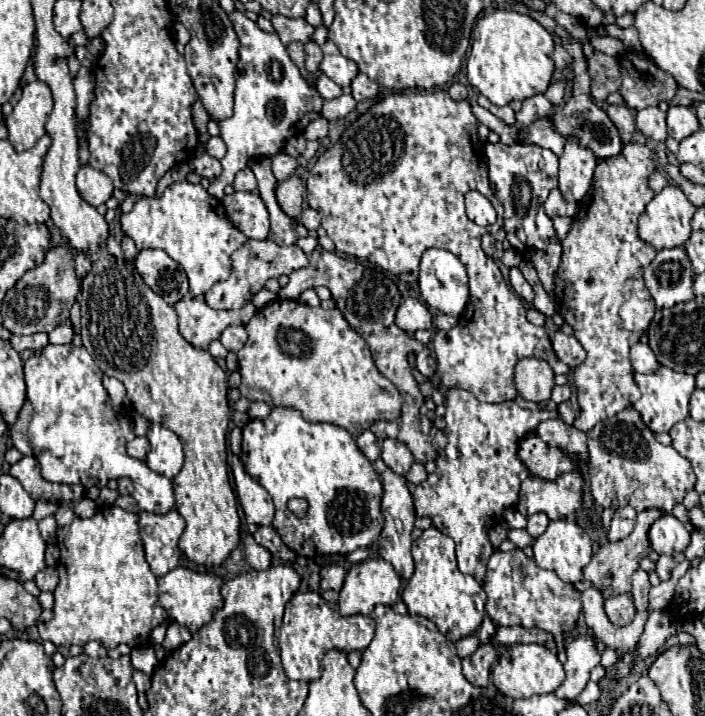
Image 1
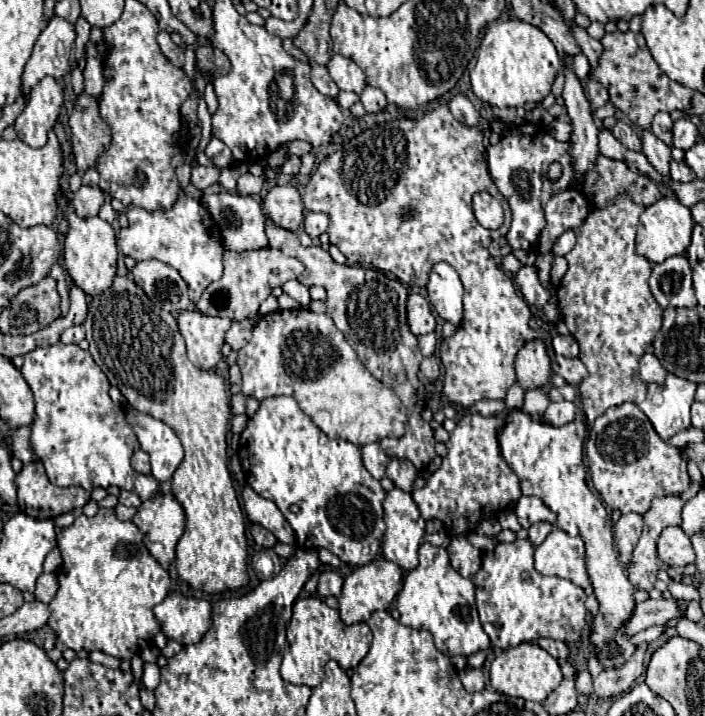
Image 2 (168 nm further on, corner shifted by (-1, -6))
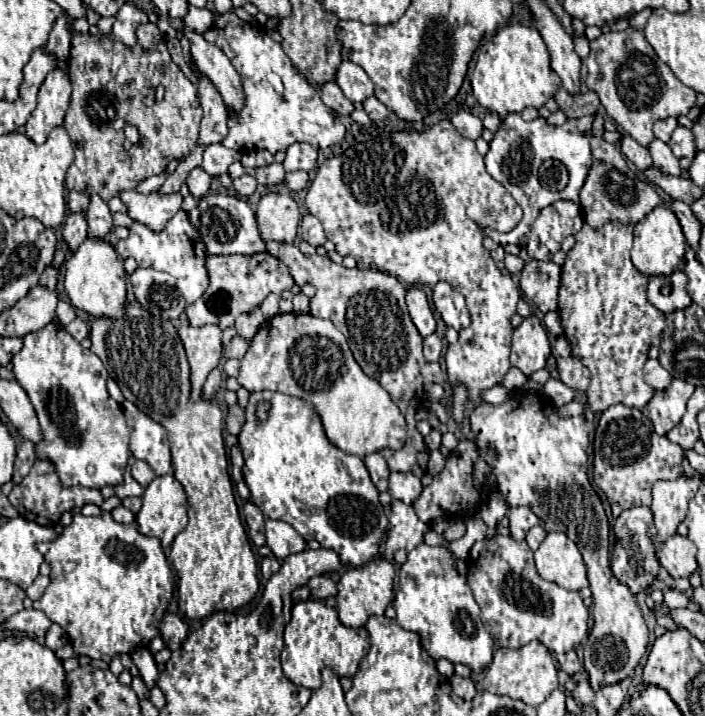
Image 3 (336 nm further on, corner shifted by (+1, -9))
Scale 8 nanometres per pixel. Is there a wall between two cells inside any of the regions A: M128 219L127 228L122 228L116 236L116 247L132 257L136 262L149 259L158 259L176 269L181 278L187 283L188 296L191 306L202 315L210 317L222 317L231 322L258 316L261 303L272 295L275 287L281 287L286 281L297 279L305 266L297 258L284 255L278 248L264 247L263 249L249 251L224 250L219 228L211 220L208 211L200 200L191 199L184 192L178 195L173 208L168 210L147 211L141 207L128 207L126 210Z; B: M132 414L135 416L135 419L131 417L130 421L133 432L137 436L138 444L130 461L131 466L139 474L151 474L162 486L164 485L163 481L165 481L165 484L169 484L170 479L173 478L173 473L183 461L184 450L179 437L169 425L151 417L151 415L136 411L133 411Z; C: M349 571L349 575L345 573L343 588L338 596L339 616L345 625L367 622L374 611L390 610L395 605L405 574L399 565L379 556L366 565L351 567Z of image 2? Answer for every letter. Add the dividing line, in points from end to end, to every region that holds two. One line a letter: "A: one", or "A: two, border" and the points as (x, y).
A: two, border (224, 250), (222, 252), (222, 273), (200, 294), (193, 305)
B: two, border (137, 447), (148, 454), (151, 468), (150, 473)
C: one

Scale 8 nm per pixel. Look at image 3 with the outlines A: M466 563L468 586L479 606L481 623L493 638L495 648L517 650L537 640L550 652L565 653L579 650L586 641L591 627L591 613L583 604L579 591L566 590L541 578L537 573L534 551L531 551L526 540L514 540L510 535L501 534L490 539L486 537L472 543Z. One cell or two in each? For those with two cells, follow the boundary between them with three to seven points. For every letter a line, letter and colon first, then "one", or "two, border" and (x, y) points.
A: one

